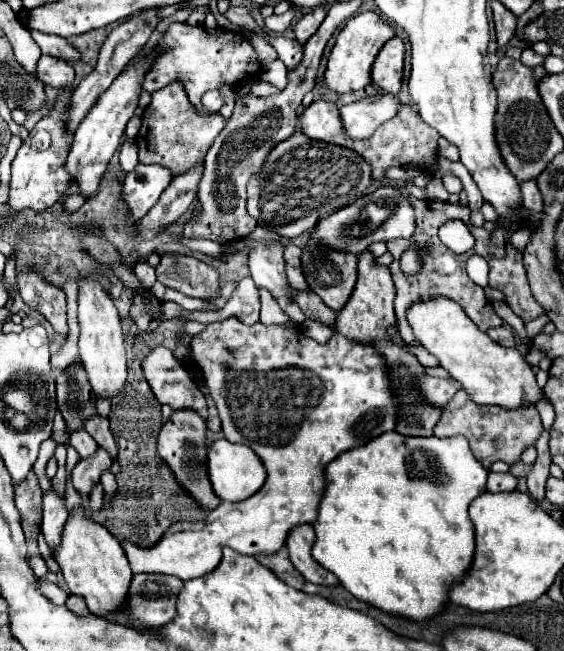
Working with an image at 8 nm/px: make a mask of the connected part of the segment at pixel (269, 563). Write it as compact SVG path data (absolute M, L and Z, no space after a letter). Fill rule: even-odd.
M286 547L280 549L280 551L274 553L274 555L266 555L266 557L258 555L256 559L262 561L264 567L272 569L272 571L274 571L282 581L286 581L288 585L292 585L292 587L296 587L296 589L302 589L304 577L294 569L292 561L288 559L288 551L286 551Z

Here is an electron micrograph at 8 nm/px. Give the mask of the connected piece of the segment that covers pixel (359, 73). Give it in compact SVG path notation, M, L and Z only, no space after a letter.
M374 11L358 13L352 19L348 19L346 25L340 29L336 43L328 57L328 65L324 71L326 87L336 93L350 93L350 91L360 91L366 85L370 85L370 67L374 63L374 57L378 55L378 51L390 37L394 37L392 25L386 23Z

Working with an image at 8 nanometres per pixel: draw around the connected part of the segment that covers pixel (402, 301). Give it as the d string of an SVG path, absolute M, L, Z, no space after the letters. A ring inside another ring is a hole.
M414 199L412 205L414 205L414 209L416 209L416 231L414 231L414 235L412 235L412 241L422 247L424 269L422 269L418 275L414 275L414 277L402 275L400 265L398 265L398 259L400 259L400 255L402 255L402 251L406 249L406 239L394 239L394 241L388 243L388 251L394 255L394 261L392 261L392 265L390 265L390 271L392 271L394 285L396 285L396 295L398 295L398 297L396 297L396 321L398 321L402 339L404 339L406 343L418 345L418 341L416 341L414 335L412 335L412 329L410 329L408 321L404 319L404 311L406 311L406 307L408 307L410 303L420 301L420 299L430 299L430 297L434 297L434 295L444 295L444 297L456 301L456 303L466 311L466 315L468 315L482 331L486 331L486 329L490 329L490 327L502 325L504 321L496 315L496 311L492 309L490 301L486 299L486 303L484 303L484 289L478 287L478 285L476 285L472 279L468 279L468 275L466 275L464 265L466 265L466 259L468 259L468 253L456 255L456 253L452 253L452 251L438 239L438 229L440 229L440 225L442 225L444 221L448 221L448 219L468 219L468 217L470 217L470 215L468 215L468 207L460 207L458 203L448 203L448 201L420 201L420 199Z

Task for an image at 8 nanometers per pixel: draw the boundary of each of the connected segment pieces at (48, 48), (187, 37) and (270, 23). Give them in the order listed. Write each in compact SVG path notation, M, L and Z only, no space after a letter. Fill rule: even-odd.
M30 31L34 41L38 43L38 47L42 49L42 55L56 55L64 61L82 61L82 53L72 47L68 43L68 39L56 37L56 35L48 35L48 33L40 33L40 31Z
M170 23L170 27L160 35L158 57L154 59L154 65L150 67L150 73L146 73L142 81L142 89L148 93L154 93L168 83L182 81L182 87L186 89L192 105L198 109L198 113L208 113L200 105L200 97L208 89L216 89L220 83L232 83L236 85L242 77L252 77L260 73L260 63L256 59L256 53L250 45L250 41L240 33L228 33L224 41L216 47L214 43L214 31L208 31L206 27L190 27L186 23Z
M290 9L290 11L286 11L286 13L282 15L272 14L264 19L264 24L267 26L268 31L282 33L284 29L288 29L288 27L290 27L290 23L292 23L292 19L294 19L294 15L296 15L296 11L294 11L294 9Z

